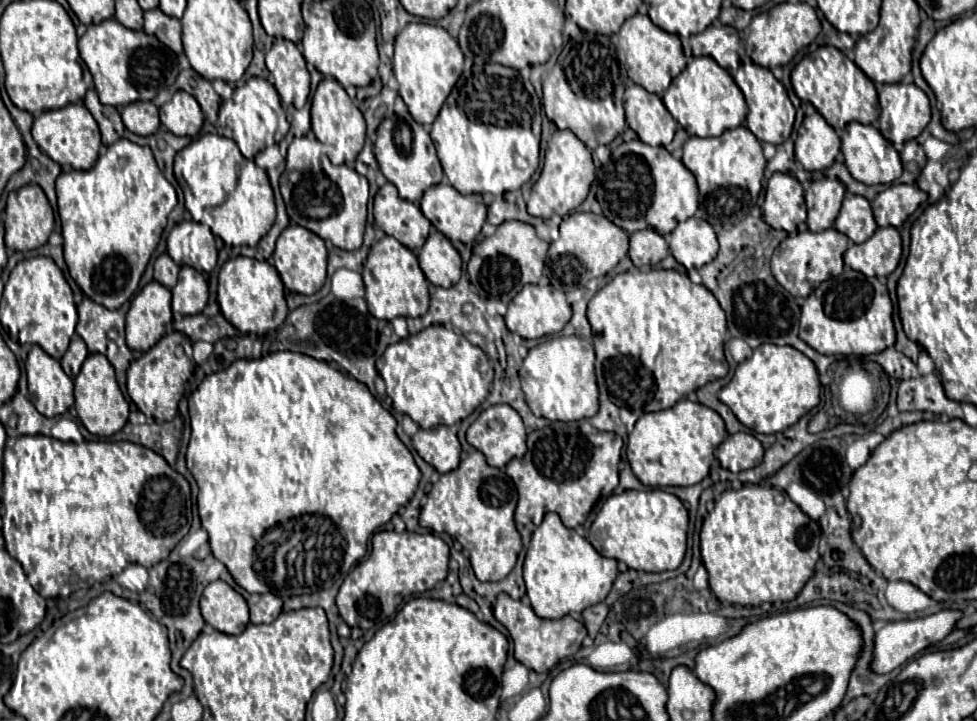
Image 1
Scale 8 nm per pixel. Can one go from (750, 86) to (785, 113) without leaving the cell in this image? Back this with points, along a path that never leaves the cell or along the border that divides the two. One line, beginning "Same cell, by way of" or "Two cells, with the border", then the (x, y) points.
Same cell, by way of (763, 105)

